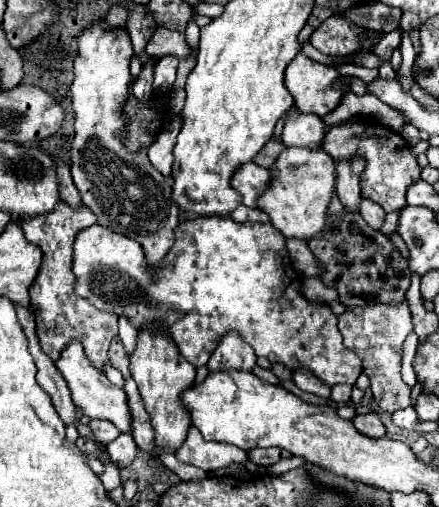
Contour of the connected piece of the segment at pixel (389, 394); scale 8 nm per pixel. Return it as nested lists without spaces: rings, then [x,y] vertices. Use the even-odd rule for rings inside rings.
[[[408,300],[400,304],[364,304],[354,306],[338,316],[338,328],[344,336],[344,346],[362,358],[364,374],[370,378],[370,390],[380,410],[394,414],[400,408],[412,406],[412,388],[402,380],[402,344],[414,332]]]

